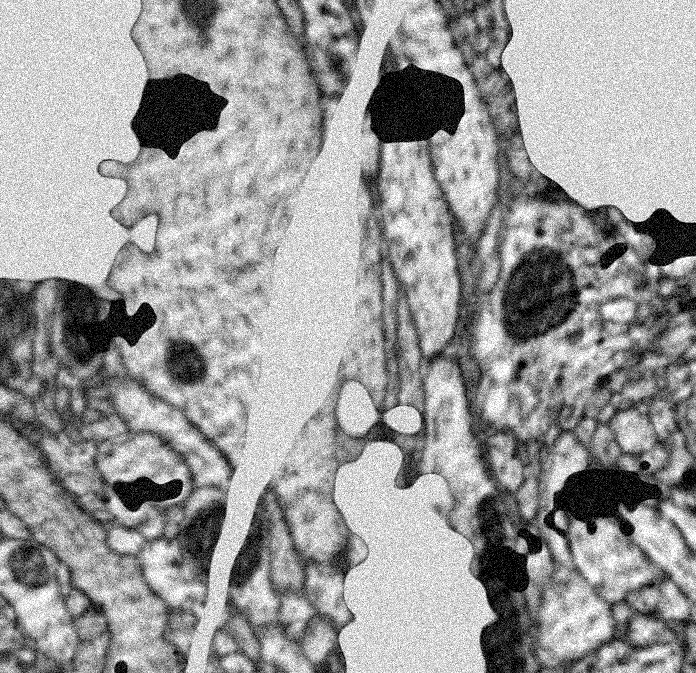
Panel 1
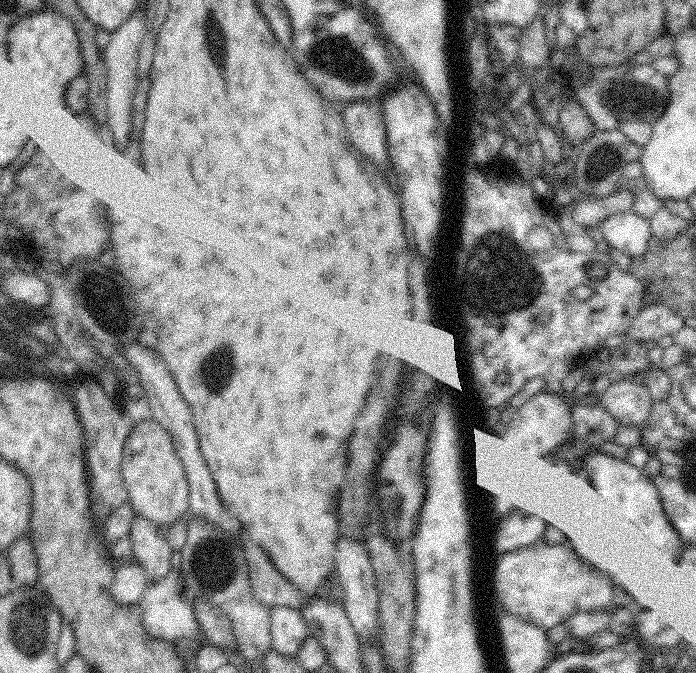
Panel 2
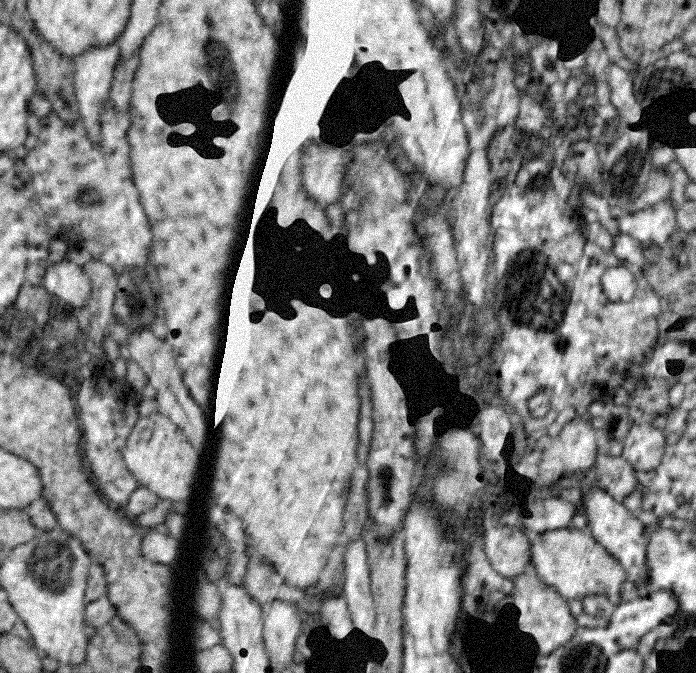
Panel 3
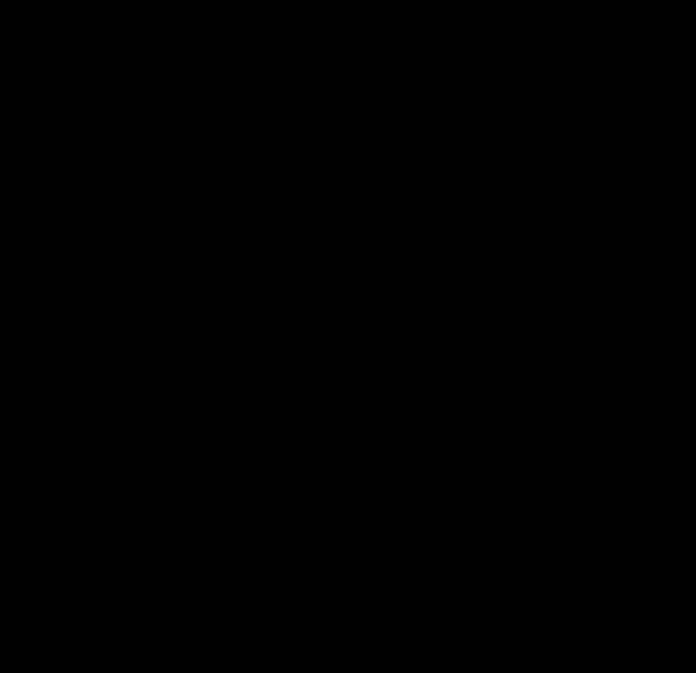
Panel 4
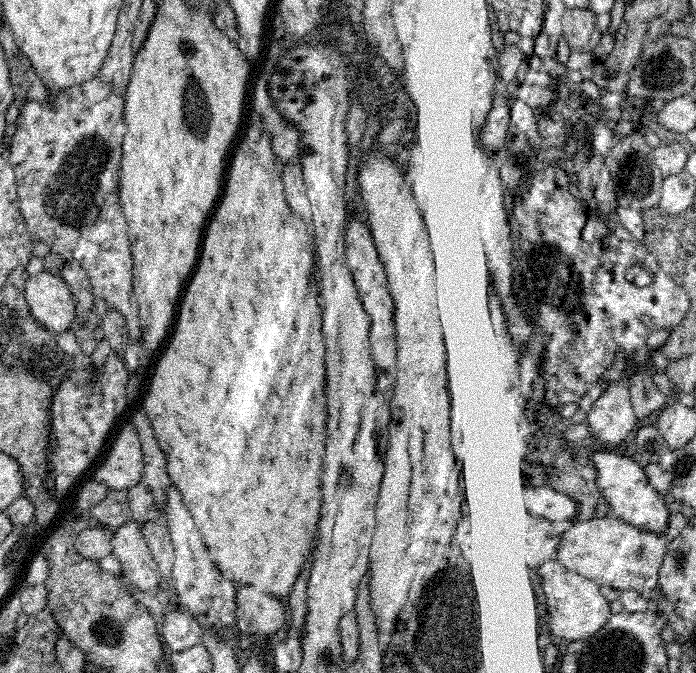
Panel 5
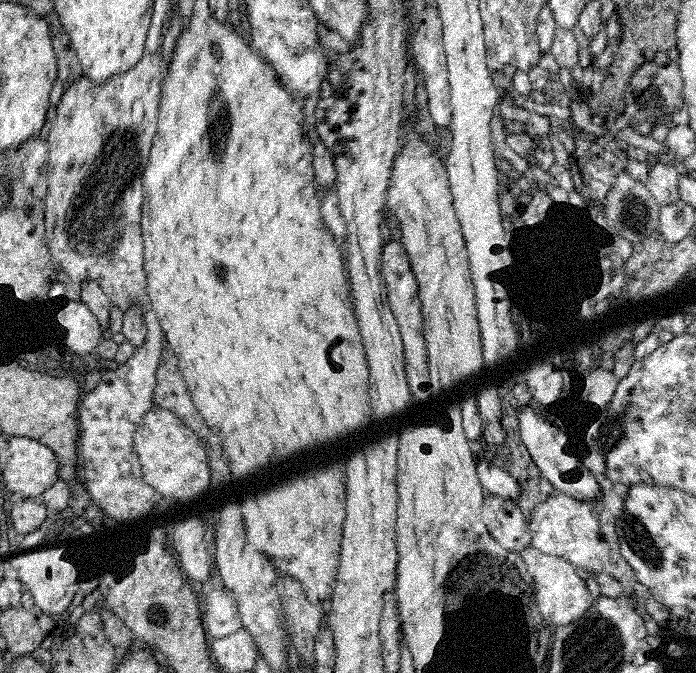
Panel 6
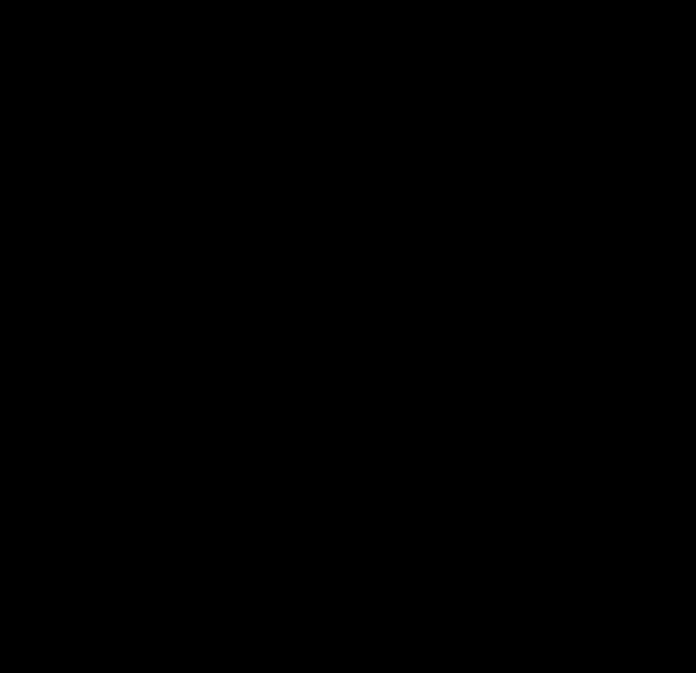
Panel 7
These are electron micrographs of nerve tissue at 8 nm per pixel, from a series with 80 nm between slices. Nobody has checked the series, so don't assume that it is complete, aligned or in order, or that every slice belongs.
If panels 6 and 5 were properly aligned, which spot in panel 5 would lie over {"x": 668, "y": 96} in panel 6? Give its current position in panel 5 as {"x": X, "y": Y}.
{"x": 680, "y": 62}

